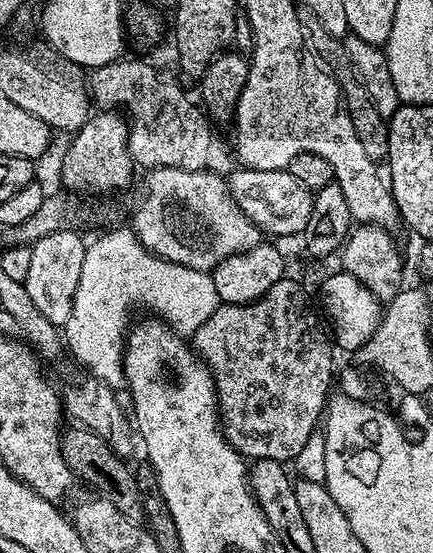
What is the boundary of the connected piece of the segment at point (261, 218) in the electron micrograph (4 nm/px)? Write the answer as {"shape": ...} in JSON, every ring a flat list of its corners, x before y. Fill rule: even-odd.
{"shape":[[236,168,230,177,232,199,246,212,248,219,265,235,277,234,288,238,291,234,303,235,306,224,310,224,313,191,306,189,287,170,245,170]]}

